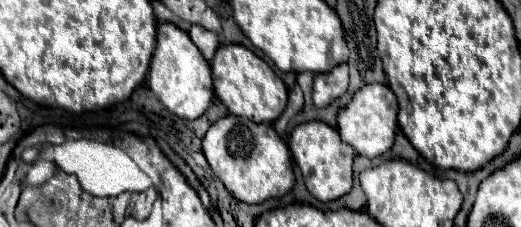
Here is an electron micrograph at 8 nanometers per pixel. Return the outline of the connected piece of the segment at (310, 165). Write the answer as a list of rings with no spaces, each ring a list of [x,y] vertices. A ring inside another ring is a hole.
[[[318,120],[300,124],[292,130],[288,148],[292,152],[294,162],[298,164],[298,168],[304,174],[306,188],[310,190],[310,194],[316,200],[330,202],[330,200],[336,200],[336,198],[344,196],[346,192],[350,192],[350,188],[352,188],[352,158],[356,156],[356,152],[350,144],[342,142],[336,128],[332,128],[324,122],[318,122]]]

